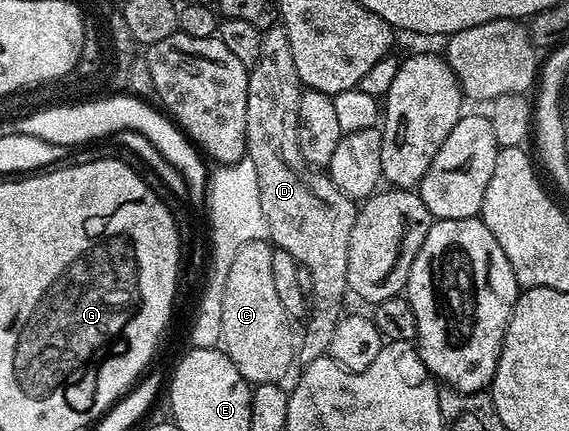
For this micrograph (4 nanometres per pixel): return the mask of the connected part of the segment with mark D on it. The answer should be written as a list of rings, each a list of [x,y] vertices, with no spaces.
[[[282,26],[263,29],[264,53],[248,74],[248,93],[246,94],[246,146],[247,159],[254,162],[258,174],[258,190],[262,198],[262,214],[266,214],[266,226],[273,245],[294,257],[297,265],[306,273],[306,280],[312,283],[312,292],[316,295],[316,304],[311,305],[307,313],[308,325],[304,328],[304,337],[298,340],[298,360],[301,365],[314,362],[328,355],[330,342],[334,342],[334,330],[338,326],[342,309],[340,303],[348,292],[346,262],[350,258],[350,230],[354,226],[357,205],[346,194],[332,184],[332,180],[323,171],[308,164],[300,153],[296,142],[298,130],[298,102],[302,85],[298,70],[294,66],[294,54],[286,46],[288,35]]]

